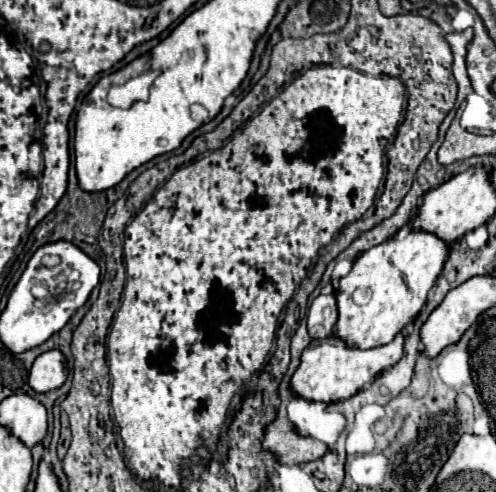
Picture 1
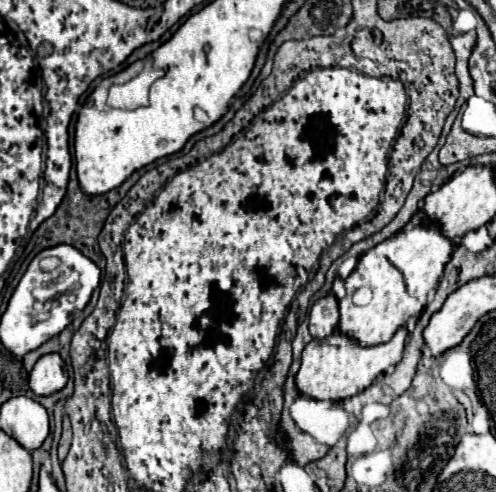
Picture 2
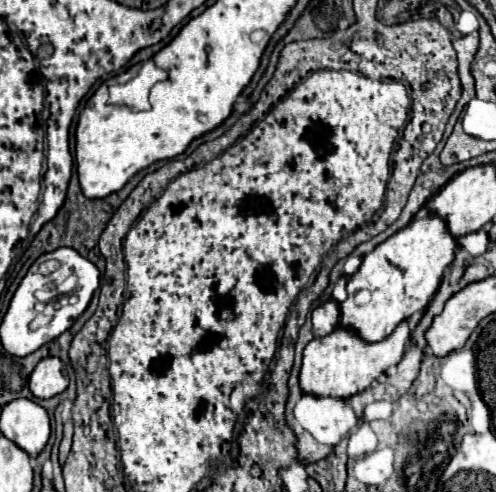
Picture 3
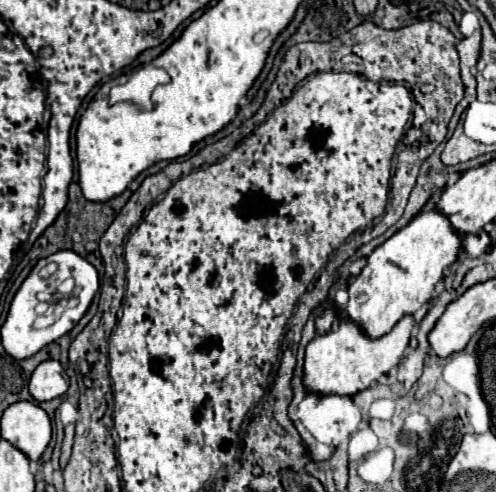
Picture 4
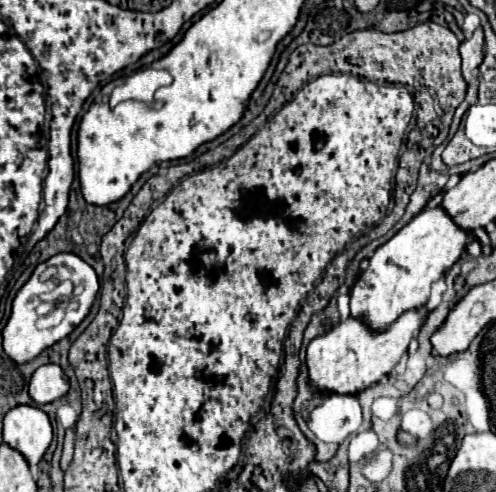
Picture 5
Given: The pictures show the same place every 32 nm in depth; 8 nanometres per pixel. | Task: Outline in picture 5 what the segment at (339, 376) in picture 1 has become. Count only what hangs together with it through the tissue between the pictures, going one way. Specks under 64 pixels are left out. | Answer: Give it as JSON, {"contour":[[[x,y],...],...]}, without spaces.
{"contour":[[[418,310],[404,312],[388,330],[372,334],[368,324],[360,318],[348,318],[336,324],[330,332],[314,338],[306,350],[308,380],[316,390],[322,392],[352,392],[358,394],[378,382],[382,376],[390,374],[400,362],[402,354],[408,350],[410,340],[418,332],[422,316]]]}

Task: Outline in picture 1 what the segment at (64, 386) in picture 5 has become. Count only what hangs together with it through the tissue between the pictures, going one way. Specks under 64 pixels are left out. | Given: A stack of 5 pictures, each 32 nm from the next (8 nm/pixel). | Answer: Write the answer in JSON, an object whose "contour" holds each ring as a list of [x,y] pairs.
{"contour":[[[52,348],[52,350],[42,352],[34,360],[30,376],[28,376],[28,384],[36,392],[50,392],[50,390],[62,386],[66,376],[68,376],[66,356],[58,348]]]}

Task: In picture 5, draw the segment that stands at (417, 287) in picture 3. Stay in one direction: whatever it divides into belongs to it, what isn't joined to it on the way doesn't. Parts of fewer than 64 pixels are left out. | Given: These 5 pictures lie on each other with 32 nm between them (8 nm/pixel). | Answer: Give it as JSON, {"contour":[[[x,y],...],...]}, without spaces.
{"contour":[[[440,206],[416,214],[372,254],[370,266],[350,288],[350,314],[364,316],[372,332],[384,332],[384,328],[394,324],[404,312],[422,308],[428,302],[432,284],[460,258],[472,238],[474,236],[460,230]]]}

